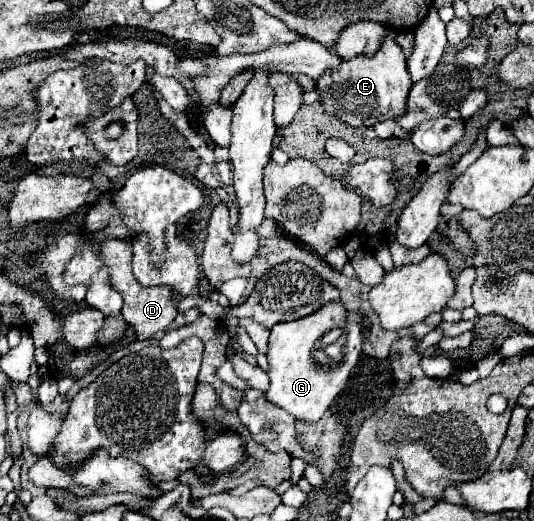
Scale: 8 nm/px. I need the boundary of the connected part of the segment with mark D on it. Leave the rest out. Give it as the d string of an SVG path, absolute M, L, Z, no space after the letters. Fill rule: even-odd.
M109 239L109 243L97 245L97 253L101 255L101 261L109 269L109 283L115 291L123 295L123 319L135 329L137 339L151 339L155 333L165 331L177 317L177 307L173 303L173 289L171 287L143 287L133 271L131 271L131 239Z

